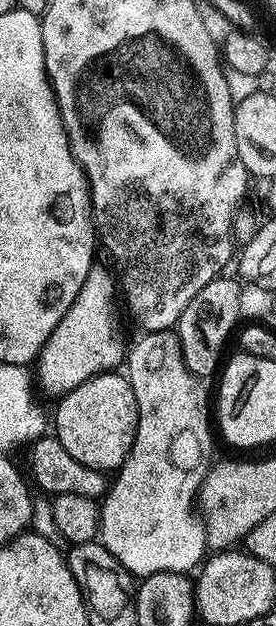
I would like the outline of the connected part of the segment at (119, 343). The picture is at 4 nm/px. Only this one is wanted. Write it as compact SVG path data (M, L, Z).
M96 264L88 272L76 300L68 312L56 324L52 336L44 344L36 359L36 386L46 394L61 396L72 392L80 384L98 374L109 374L123 365L128 354L128 341L122 331L122 318L118 315L116 298L116 278Z

